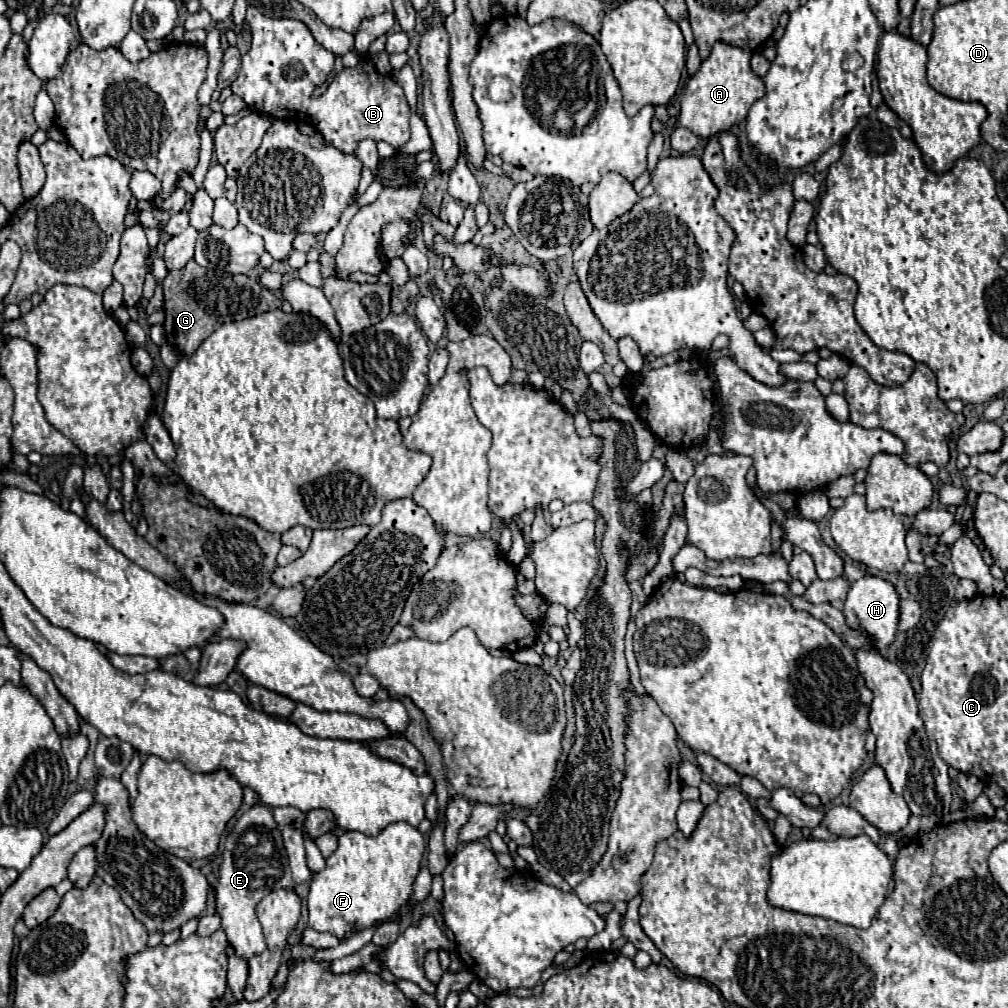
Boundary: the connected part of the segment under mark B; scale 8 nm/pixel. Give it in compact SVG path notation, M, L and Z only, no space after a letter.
M257 7L247 9L247 21L253 41L247 55L243 55L243 65L235 83L231 83L231 91L239 95L249 109L275 119L307 123L315 127L327 143L347 155L367 137L393 147L401 147L409 141L411 107L403 87L391 75L377 73L371 61L359 61L357 67L343 69L325 85L333 73L335 55L313 39L303 21L265 17Z

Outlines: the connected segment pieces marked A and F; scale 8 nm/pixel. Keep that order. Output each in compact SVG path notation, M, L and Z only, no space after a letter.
M721 41L715 43L711 55L701 63L701 69L689 79L689 83L683 89L678 125L689 129L699 139L709 139L741 123L747 117L751 105L765 95L763 79L753 75L749 67L749 59L751 53L739 47Z
M391 823L377 837L367 837L359 831L345 831L339 835L337 851L327 859L327 867L313 875L309 891L309 925L315 931L333 933L339 939L351 937L351 931L371 927L375 921L389 921L403 903L411 899L413 881L419 873L425 853L425 839L413 825Z

